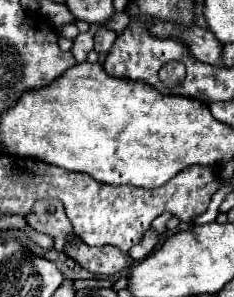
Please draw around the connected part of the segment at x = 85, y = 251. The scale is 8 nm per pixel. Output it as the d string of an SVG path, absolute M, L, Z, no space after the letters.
M77 238L71 244L67 244L65 254L69 258L77 260L91 274L99 274L99 276L109 276L109 274L115 274L115 272L119 272L119 270L129 268L129 266L135 264L129 254L121 252L115 246L93 248L93 246L85 246Z

